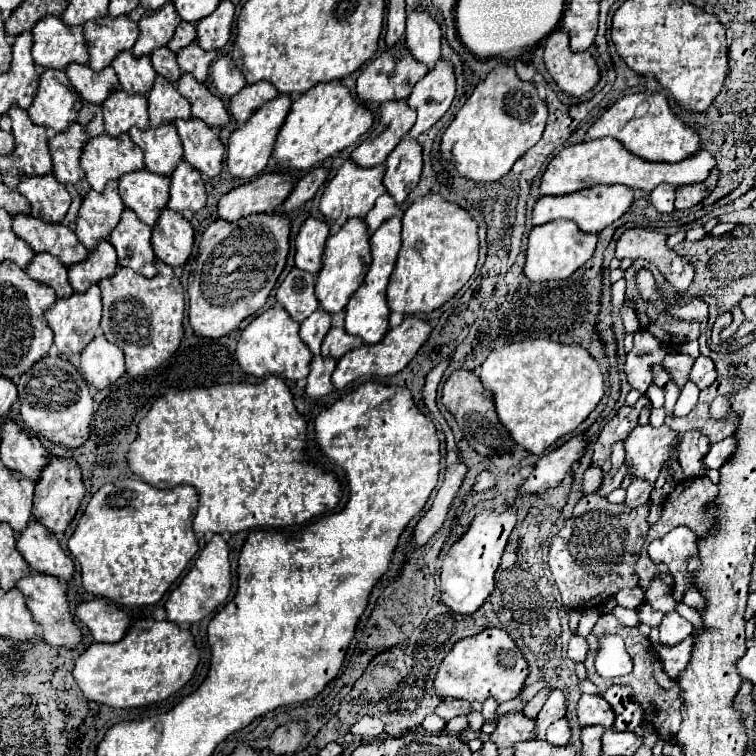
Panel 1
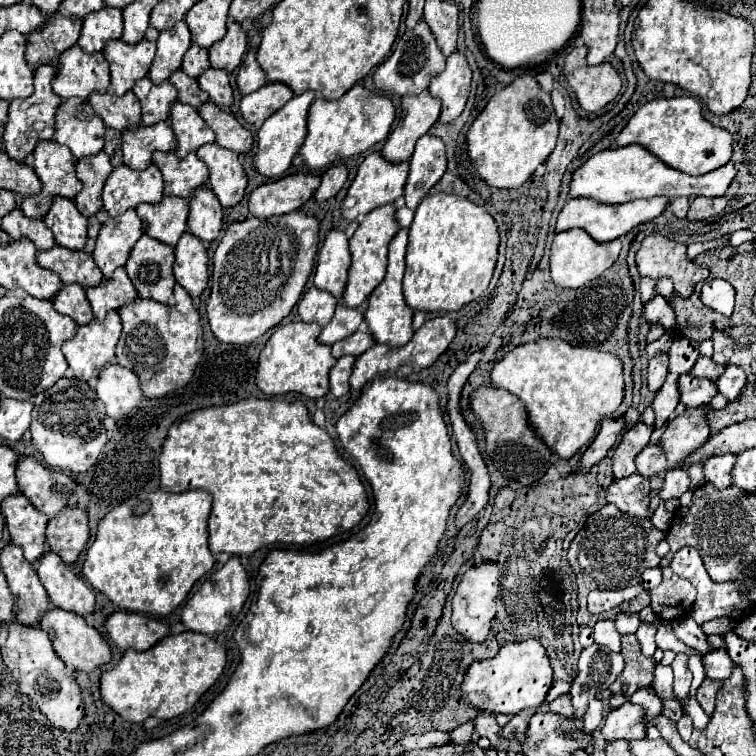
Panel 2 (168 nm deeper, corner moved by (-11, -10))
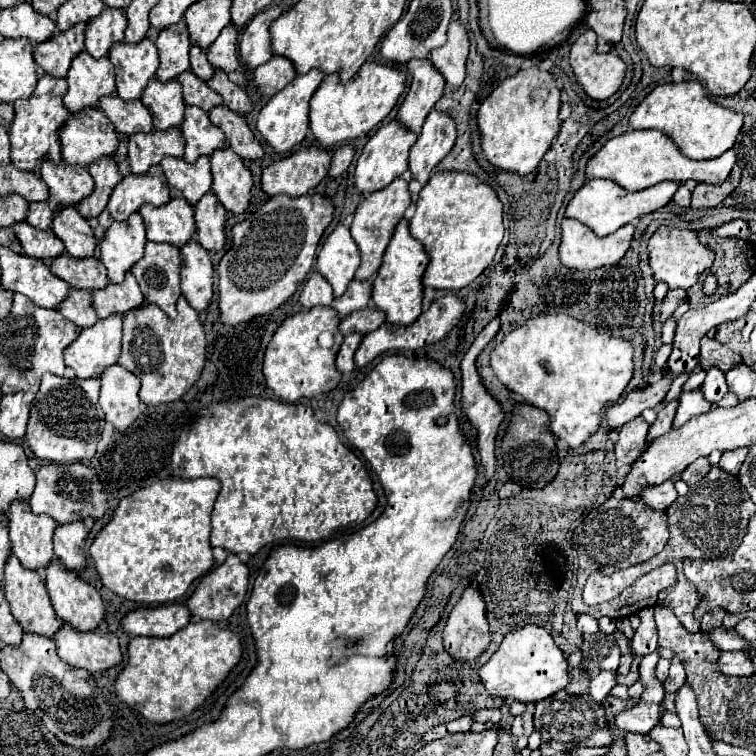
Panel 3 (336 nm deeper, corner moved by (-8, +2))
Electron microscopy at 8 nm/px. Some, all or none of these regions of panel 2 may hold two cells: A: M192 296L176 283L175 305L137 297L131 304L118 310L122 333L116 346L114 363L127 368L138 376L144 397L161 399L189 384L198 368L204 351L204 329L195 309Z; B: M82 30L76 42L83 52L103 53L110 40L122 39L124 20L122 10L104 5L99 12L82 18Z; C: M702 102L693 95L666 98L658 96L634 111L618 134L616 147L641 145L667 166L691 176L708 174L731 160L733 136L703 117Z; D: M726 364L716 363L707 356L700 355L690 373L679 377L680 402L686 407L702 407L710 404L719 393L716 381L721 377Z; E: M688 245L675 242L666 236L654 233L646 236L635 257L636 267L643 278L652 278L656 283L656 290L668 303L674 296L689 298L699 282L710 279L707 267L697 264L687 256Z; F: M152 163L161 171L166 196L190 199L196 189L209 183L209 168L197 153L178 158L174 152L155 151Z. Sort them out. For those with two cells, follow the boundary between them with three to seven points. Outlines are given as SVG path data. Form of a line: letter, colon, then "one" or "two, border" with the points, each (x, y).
A: one
B: one
C: one
D: two, border (690, 373), (697, 377), (713, 379), (715, 381)
E: two, border (655, 280), (660, 277), (667, 277), (672, 282), (675, 295)
F: one

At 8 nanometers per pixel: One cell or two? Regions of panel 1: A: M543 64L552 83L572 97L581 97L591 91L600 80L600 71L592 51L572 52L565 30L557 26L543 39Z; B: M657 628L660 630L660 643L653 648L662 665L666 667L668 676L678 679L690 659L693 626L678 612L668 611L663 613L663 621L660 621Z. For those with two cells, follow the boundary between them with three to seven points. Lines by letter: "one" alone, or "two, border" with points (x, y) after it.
A: one
B: two, border (689, 638), (687, 636), (681, 642), (671, 645), (660, 644)

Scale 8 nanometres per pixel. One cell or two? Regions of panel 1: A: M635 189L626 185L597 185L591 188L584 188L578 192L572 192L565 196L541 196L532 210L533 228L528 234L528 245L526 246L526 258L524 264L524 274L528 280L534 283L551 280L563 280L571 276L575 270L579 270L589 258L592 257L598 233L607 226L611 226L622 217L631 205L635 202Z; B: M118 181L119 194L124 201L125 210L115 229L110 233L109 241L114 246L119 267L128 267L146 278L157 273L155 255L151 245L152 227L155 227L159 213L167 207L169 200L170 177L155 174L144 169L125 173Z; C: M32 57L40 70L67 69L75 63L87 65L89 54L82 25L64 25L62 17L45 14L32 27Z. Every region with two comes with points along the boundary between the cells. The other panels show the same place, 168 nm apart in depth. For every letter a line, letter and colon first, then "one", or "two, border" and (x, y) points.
A: two, border (533, 226), (554, 219), (564, 218), (571, 219), (583, 231), (597, 233)
B: two, border (125, 208), (129, 208), (151, 227)
C: one

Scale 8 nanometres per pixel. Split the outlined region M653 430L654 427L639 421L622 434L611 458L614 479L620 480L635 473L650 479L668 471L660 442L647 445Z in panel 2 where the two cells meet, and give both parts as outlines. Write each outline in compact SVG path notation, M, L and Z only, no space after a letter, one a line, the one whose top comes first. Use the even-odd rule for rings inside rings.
M639 421L633 428L622 434L611 458L614 479L620 480L636 473L635 460L641 450L648 446L653 430L654 427L647 426Z
M660 442L645 446L635 460L636 473L652 478L656 475L664 475L668 471L668 463L664 459L664 452L661 451Z

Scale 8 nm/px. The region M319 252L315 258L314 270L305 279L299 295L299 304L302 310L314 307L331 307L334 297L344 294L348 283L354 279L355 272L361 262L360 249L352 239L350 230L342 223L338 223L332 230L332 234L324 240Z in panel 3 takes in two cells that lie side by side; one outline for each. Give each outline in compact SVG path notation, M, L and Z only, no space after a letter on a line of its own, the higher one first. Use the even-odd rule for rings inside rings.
M338 223L332 234L324 240L319 252L314 270L331 284L334 297L340 297L354 279L361 262L360 249L347 226Z
M312 270L312 273L305 279L301 290L299 304L302 310L314 307L331 307L334 301L331 284L318 271Z

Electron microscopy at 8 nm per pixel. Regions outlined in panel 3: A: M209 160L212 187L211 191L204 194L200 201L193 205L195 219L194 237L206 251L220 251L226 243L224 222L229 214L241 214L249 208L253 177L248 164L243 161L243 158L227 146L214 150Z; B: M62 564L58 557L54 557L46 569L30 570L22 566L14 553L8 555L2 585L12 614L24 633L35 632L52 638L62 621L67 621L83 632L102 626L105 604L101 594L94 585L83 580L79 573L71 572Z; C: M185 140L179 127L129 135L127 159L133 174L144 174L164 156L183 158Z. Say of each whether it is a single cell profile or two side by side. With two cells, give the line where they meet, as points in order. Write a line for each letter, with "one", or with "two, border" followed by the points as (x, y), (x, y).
A: two, border (211, 190), (225, 207), (228, 214)
B: two, border (44, 570), (44, 585), (51, 606), (53, 611), (62, 620)
C: one

